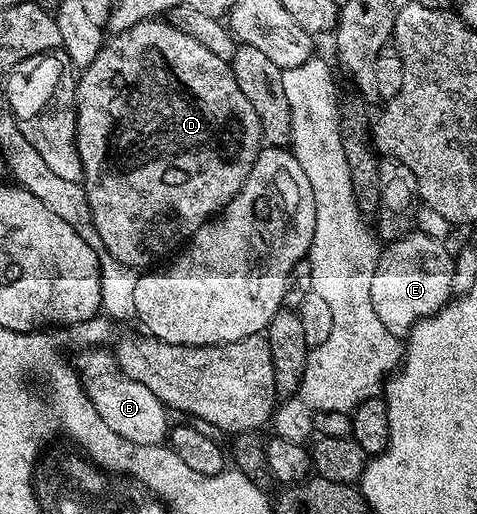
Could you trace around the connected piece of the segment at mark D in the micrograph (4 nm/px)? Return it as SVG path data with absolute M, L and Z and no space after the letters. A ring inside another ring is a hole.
M152 17L142 19L129 29L112 34L104 42L103 48L93 57L88 67L82 68L75 84L75 144L83 170L82 184L91 210L90 226L95 226L99 239L103 242L102 250L121 261L126 267L138 268L139 263L151 263L155 259L154 251L163 251L171 247L179 238L190 237L197 228L218 216L237 197L237 193L245 185L249 177L249 169L253 169L253 161L257 161L259 152L264 146L261 121L249 105L245 93L241 93L237 81L231 72L231 64L226 59L217 57L210 49L205 49L201 41L197 41L189 33L177 29L166 18Z

